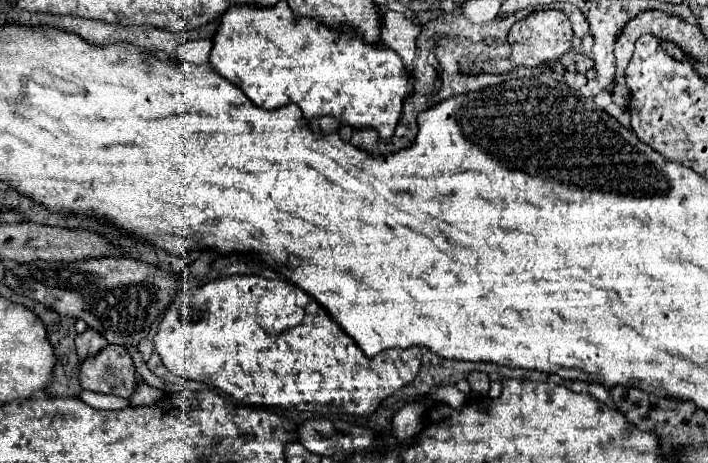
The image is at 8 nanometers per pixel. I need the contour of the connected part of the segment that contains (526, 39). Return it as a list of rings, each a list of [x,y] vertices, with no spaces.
[[[544,9],[544,11],[534,11],[528,17],[520,19],[514,23],[514,27],[508,33],[508,43],[512,47],[512,57],[506,59],[506,71],[510,71],[516,65],[528,65],[528,67],[538,67],[542,63],[554,61],[566,51],[572,49],[572,27],[568,17],[562,11],[556,9]]]

